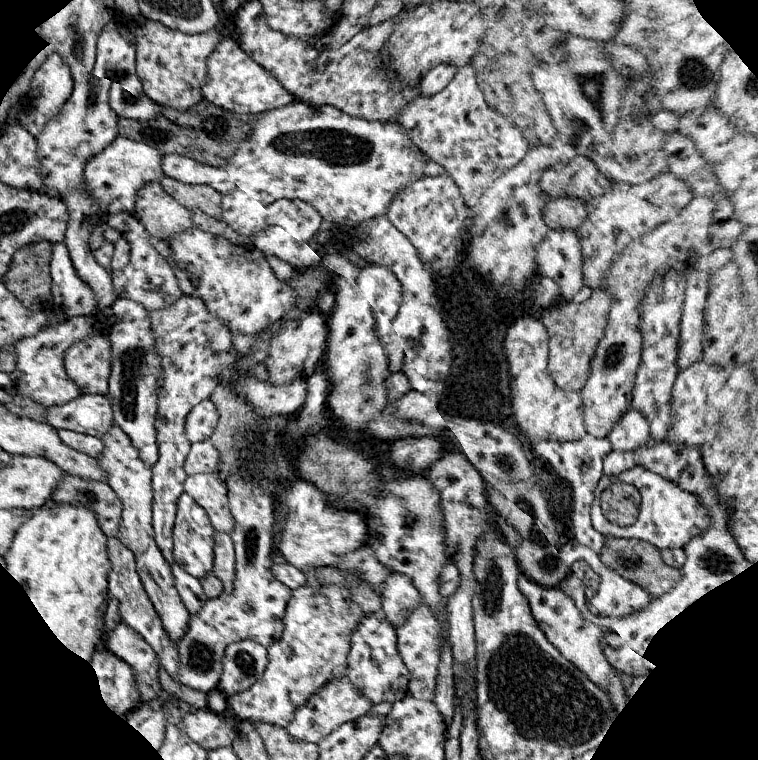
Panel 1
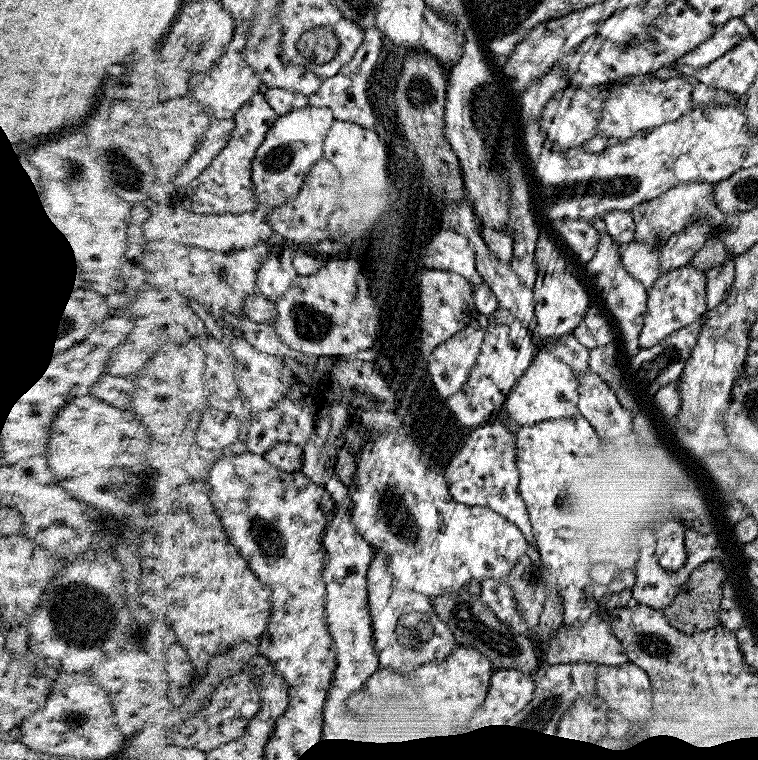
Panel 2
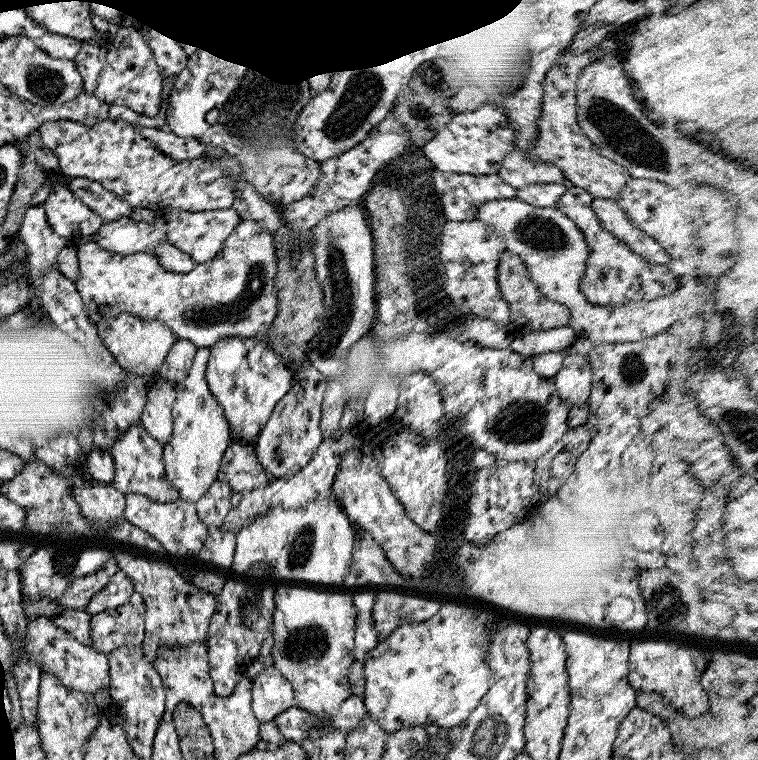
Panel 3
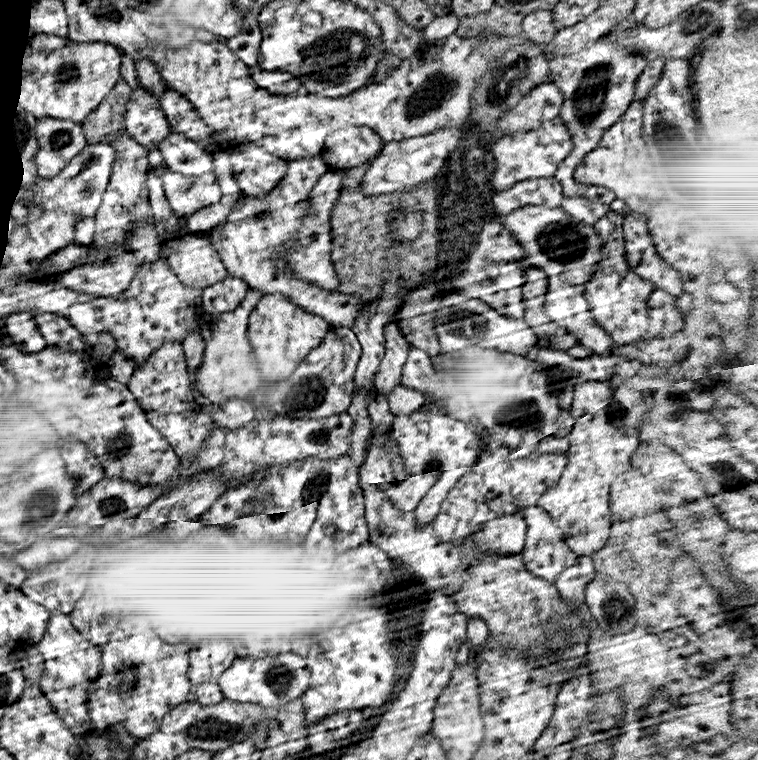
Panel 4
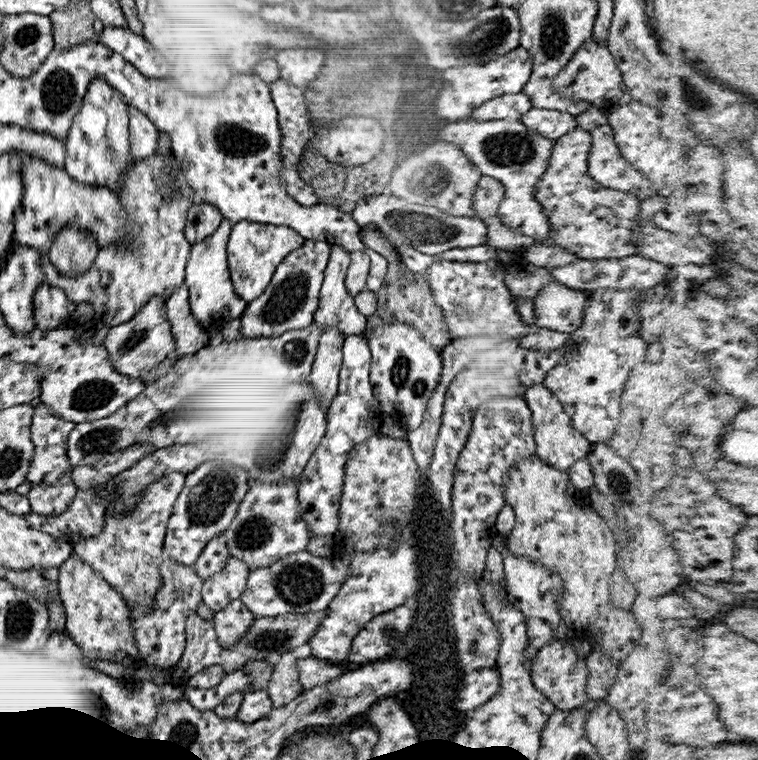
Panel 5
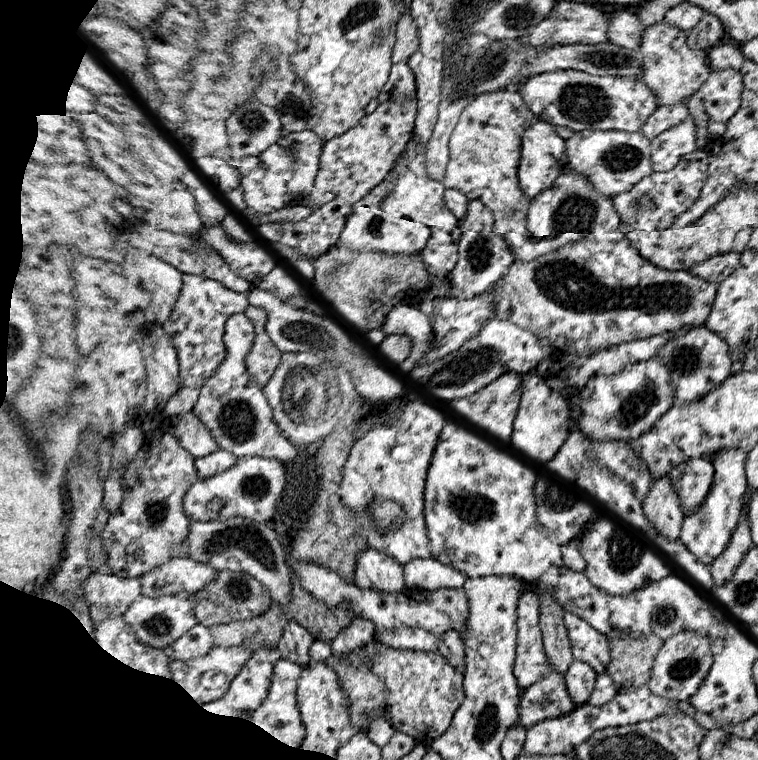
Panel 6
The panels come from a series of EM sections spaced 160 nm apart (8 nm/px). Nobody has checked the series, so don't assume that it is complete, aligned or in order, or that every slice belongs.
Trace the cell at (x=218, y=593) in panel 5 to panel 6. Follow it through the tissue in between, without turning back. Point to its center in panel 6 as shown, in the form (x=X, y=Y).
(x=669, y=116)

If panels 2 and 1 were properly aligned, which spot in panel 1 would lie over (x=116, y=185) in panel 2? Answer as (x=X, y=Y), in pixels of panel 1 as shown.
(x=750, y=238)

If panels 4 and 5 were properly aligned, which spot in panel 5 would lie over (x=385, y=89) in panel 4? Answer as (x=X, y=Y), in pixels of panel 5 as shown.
(x=322, y=13)

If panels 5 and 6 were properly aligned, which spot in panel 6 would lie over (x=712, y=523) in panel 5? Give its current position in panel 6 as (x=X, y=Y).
(x=167, y=33)

